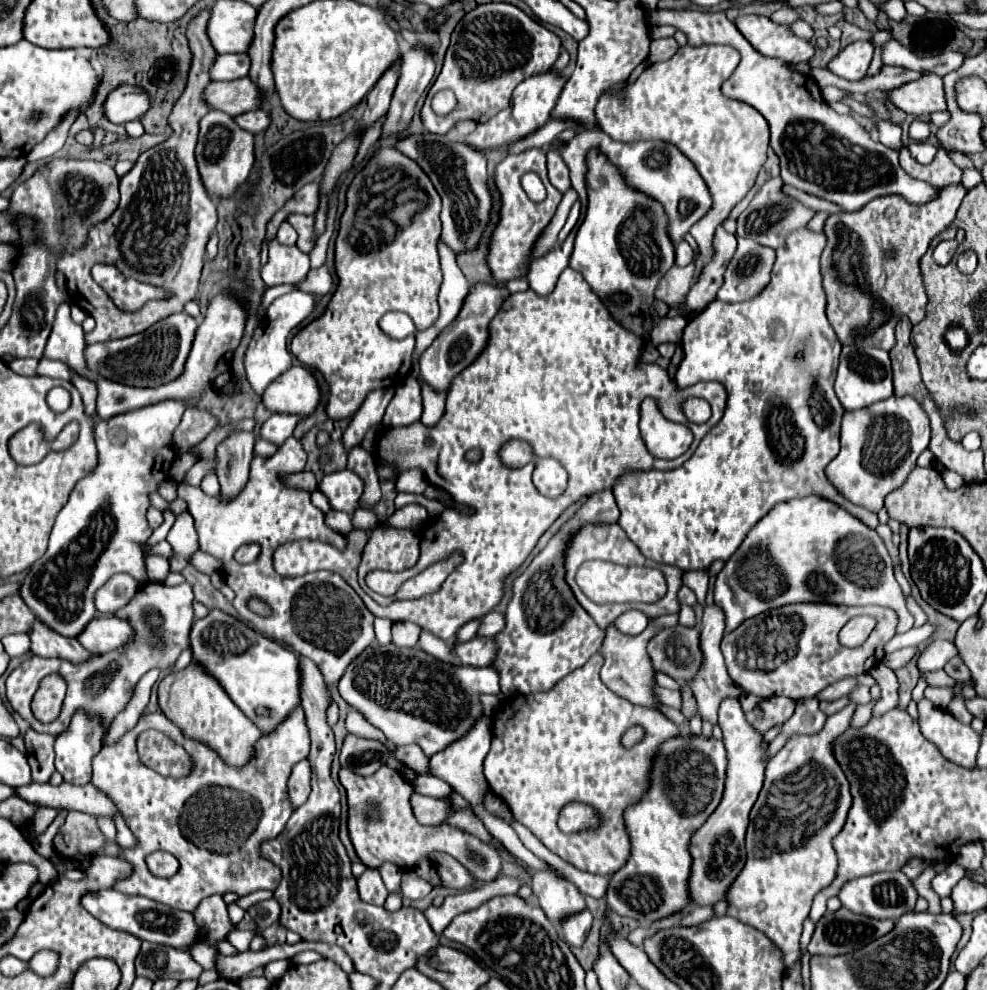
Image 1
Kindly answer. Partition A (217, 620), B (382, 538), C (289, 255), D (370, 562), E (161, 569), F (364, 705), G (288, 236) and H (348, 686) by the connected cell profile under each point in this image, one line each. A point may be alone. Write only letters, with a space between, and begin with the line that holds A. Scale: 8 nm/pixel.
A
B D
C
E
F H
G

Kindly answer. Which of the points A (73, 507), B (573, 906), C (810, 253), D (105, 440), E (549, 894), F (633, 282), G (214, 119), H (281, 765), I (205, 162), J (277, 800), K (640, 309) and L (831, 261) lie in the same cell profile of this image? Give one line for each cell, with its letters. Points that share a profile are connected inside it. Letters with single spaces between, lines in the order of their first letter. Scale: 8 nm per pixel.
A D
B E
C
F K
G I
H J
L

